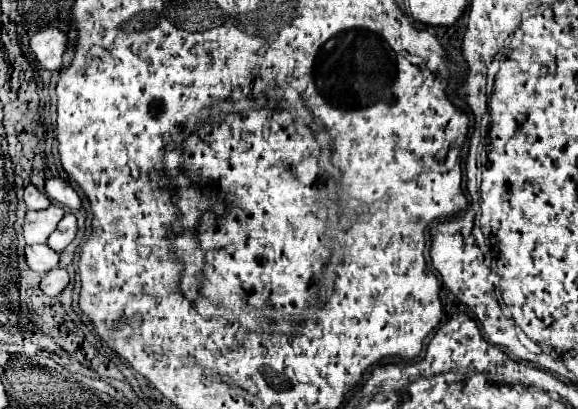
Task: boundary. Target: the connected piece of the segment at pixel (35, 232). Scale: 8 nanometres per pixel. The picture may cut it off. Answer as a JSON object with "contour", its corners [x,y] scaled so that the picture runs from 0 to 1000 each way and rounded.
{"contour":[[[85,501],[74,516],[47,516],[47,535],[40,545],[40,575],[50,599],[78,594],[81,579],[95,565],[99,545],[109,535],[112,511],[99,501]]]}

